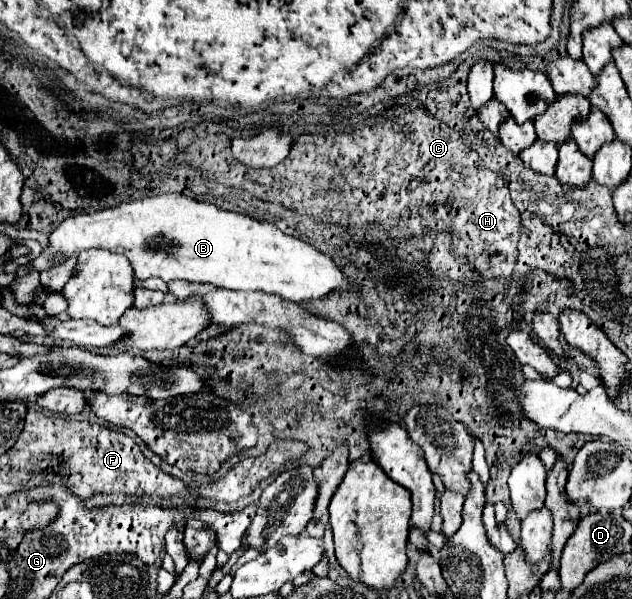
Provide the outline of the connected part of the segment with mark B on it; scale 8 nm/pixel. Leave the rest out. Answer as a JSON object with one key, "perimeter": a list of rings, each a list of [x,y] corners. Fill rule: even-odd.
{"perimeter":[[[169,193],[169,195],[155,195],[145,199],[135,199],[129,203],[121,203],[117,207],[101,209],[97,213],[85,213],[85,215],[73,215],[67,217],[49,237],[49,249],[43,251],[43,255],[29,263],[29,267],[19,267],[17,275],[27,275],[31,271],[45,271],[57,263],[49,261],[49,255],[65,253],[65,259],[73,253],[79,253],[83,249],[101,247],[111,253],[125,255],[135,271],[137,279],[149,279],[159,277],[163,281],[183,279],[191,283],[213,283],[217,287],[235,289],[235,291],[265,291],[273,295],[281,295],[289,301],[311,301],[311,299],[323,299],[333,291],[355,291],[349,283],[349,279],[343,275],[343,271],[335,265],[335,261],[315,249],[313,245],[291,237],[283,231],[279,231],[273,223],[261,223],[251,217],[231,213],[217,209],[213,203],[197,201],[187,195]]]}

